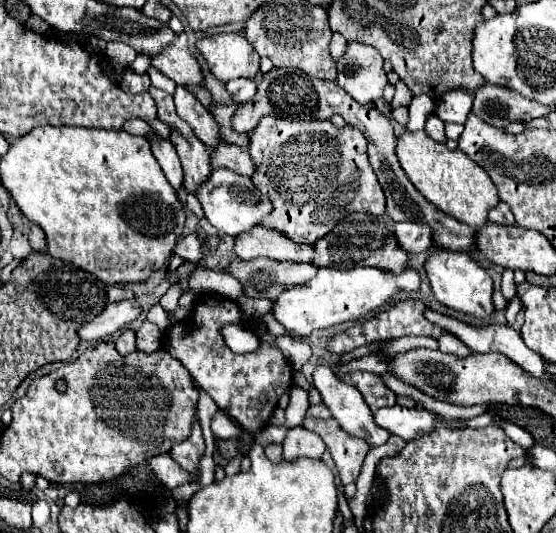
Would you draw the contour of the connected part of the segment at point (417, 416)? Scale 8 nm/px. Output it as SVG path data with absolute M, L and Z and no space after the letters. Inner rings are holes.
M387 406L387 408L379 408L375 416L375 422L389 430L395 436L401 436L405 440L411 438L421 438L423 434L431 434L431 430L435 430L435 426L439 422L443 422L447 428L451 430L461 430L465 418L457 418L457 420L449 420L443 418L441 414L421 408L421 406L413 406L413 408L405 408L405 406Z

